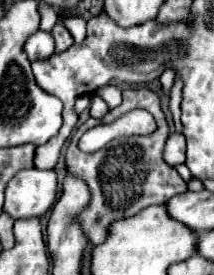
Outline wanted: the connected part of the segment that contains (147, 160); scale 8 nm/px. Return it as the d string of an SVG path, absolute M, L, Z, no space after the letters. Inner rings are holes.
M147 87L125 89L123 91L123 103L119 107L109 111L103 119L89 117L83 125L79 125L75 129L75 133L71 137L71 143L67 147L67 153L65 153L65 165L67 165L69 173L79 175L87 183L87 189L91 193L91 199L89 199L87 207L83 209L83 215L79 215L79 223L83 223L83 233L87 235L91 245L99 245L99 243L105 241L107 227L115 219L131 217L131 215L135 215L137 211L141 211L141 209L145 209L149 205L163 205L173 195L179 195L179 193L187 191L187 183L161 157L167 135L169 135L169 127L167 127L163 111L161 111L159 95L153 93ZM131 109L149 111L155 117L157 131L153 135L149 135L149 137L125 137L123 141L113 141L113 143L109 143L107 147L103 147L103 149L99 149L95 153L79 151L77 141L87 129L103 125L103 123L111 123L111 121L115 121L117 117L125 115Z

